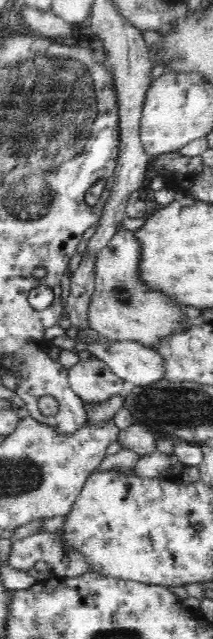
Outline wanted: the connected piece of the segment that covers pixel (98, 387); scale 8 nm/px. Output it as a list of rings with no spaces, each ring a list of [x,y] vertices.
[[[90,355],[88,359],[80,359],[74,367],[70,367],[68,373],[70,388],[78,395],[84,404],[104,404],[108,399],[119,395],[123,391],[124,381],[120,380],[105,364],[102,359]]]

